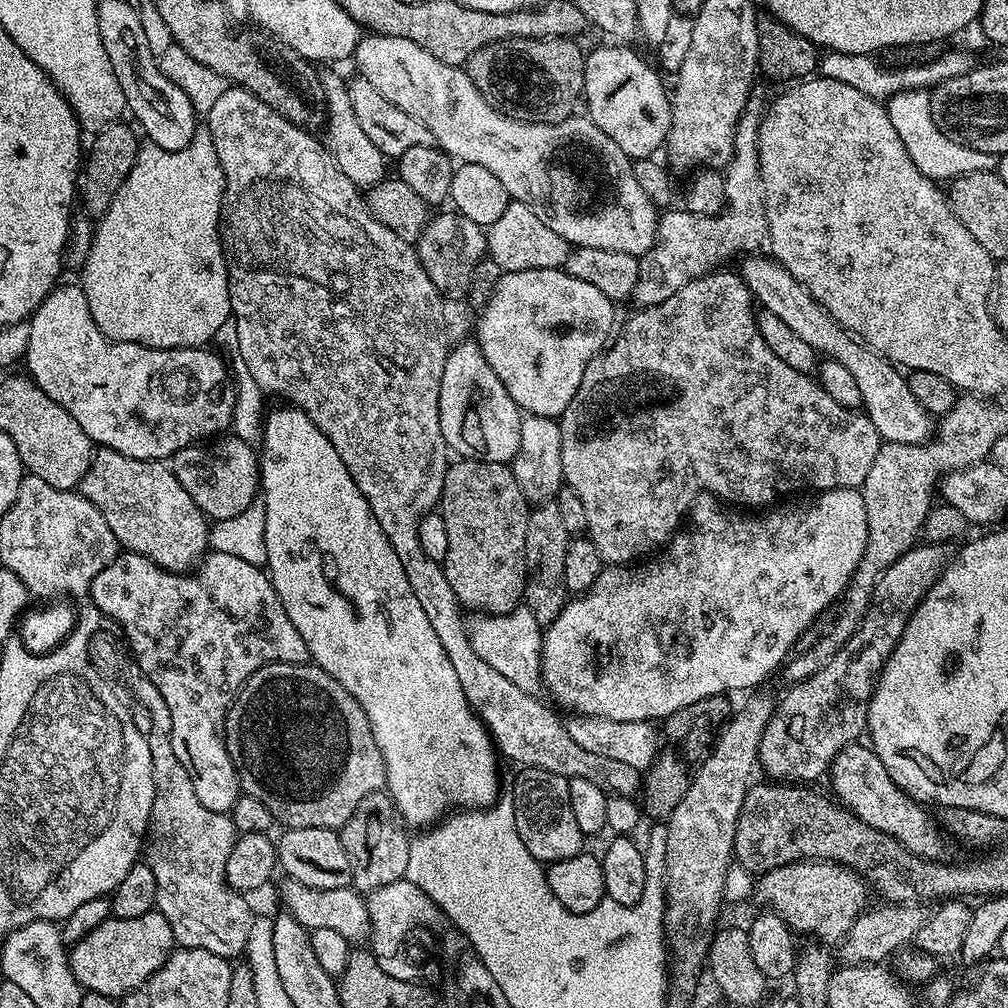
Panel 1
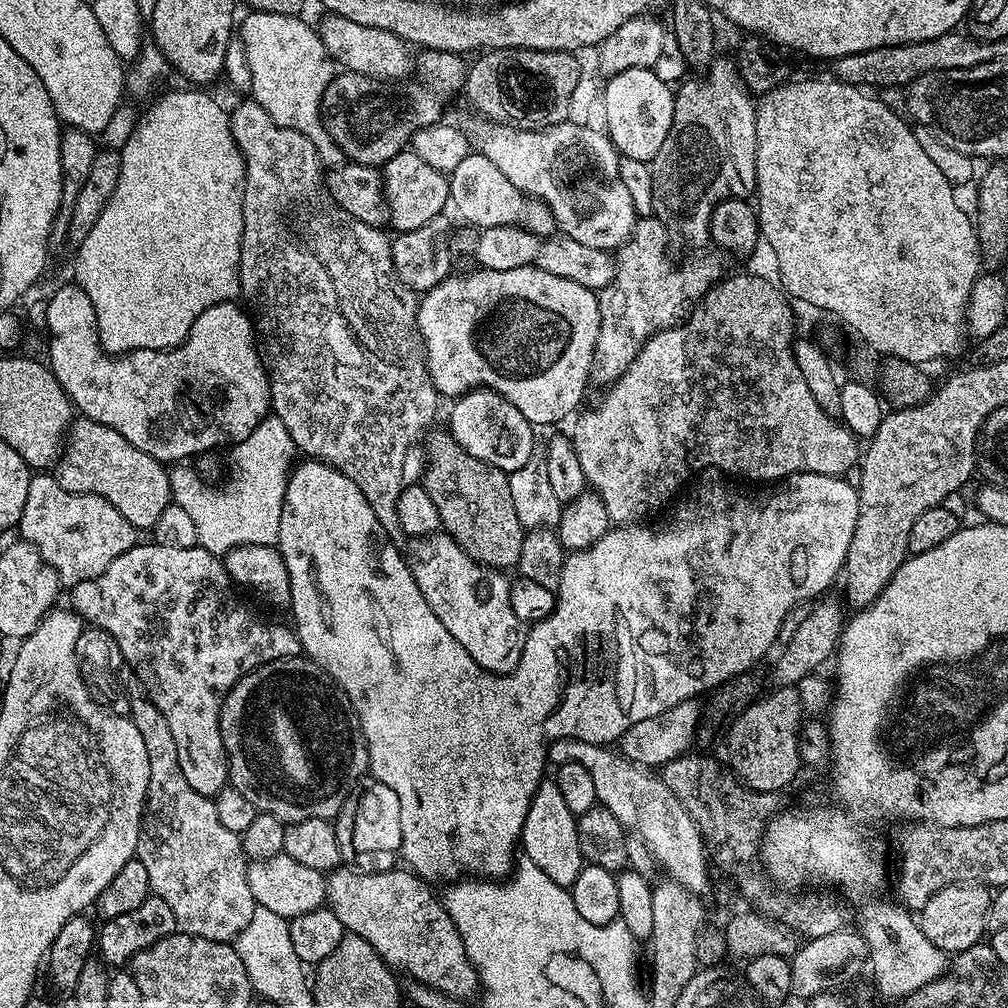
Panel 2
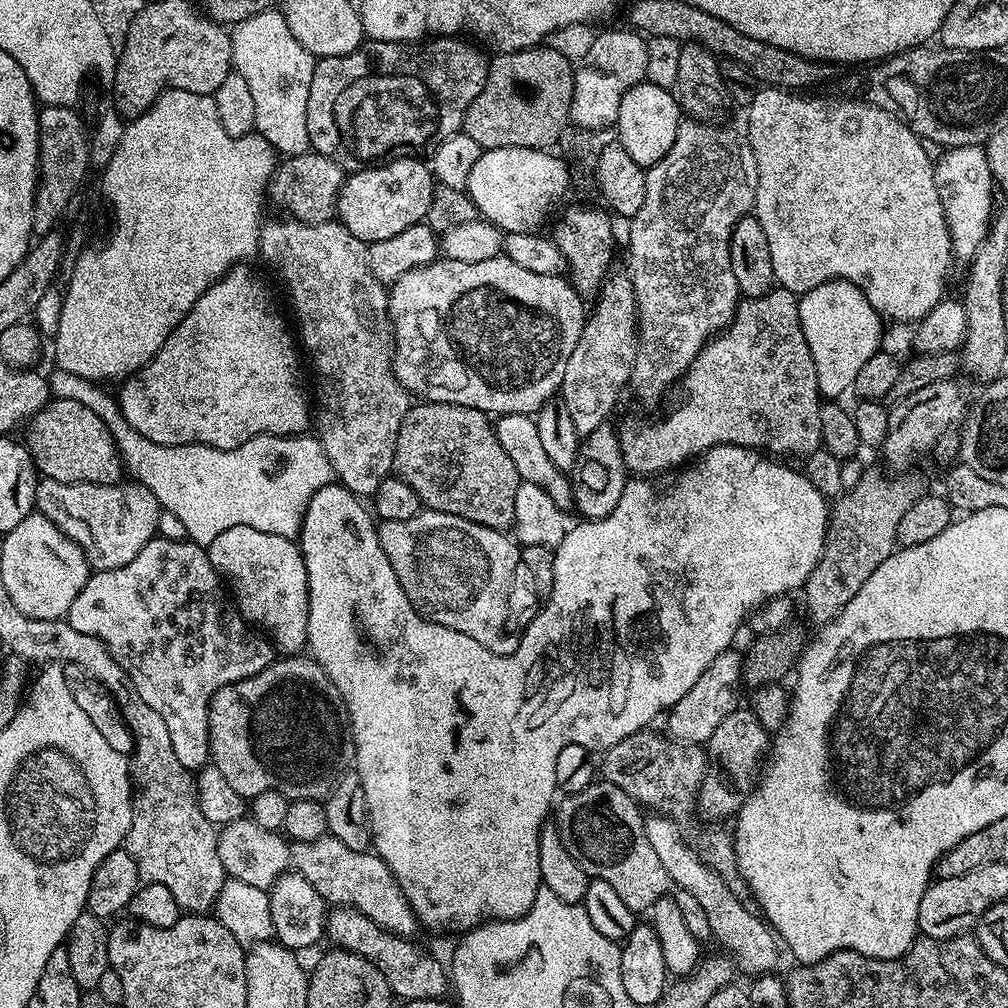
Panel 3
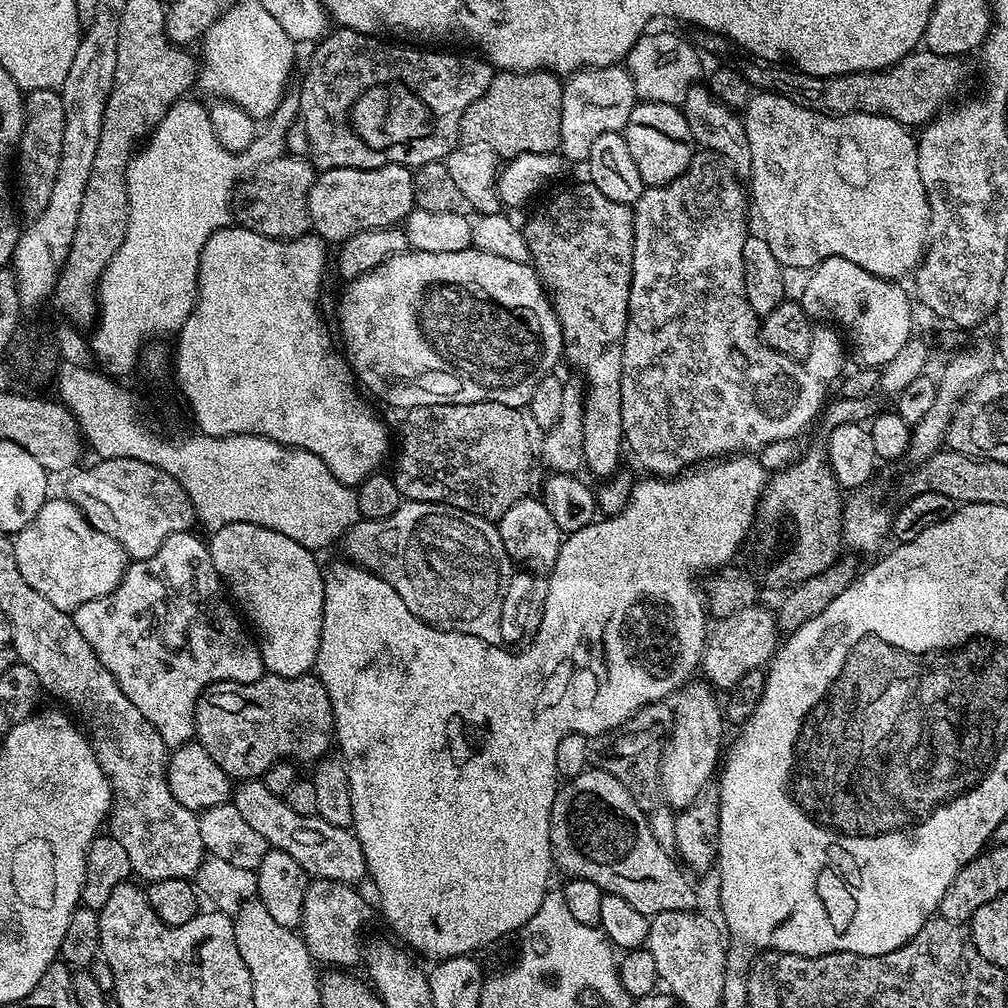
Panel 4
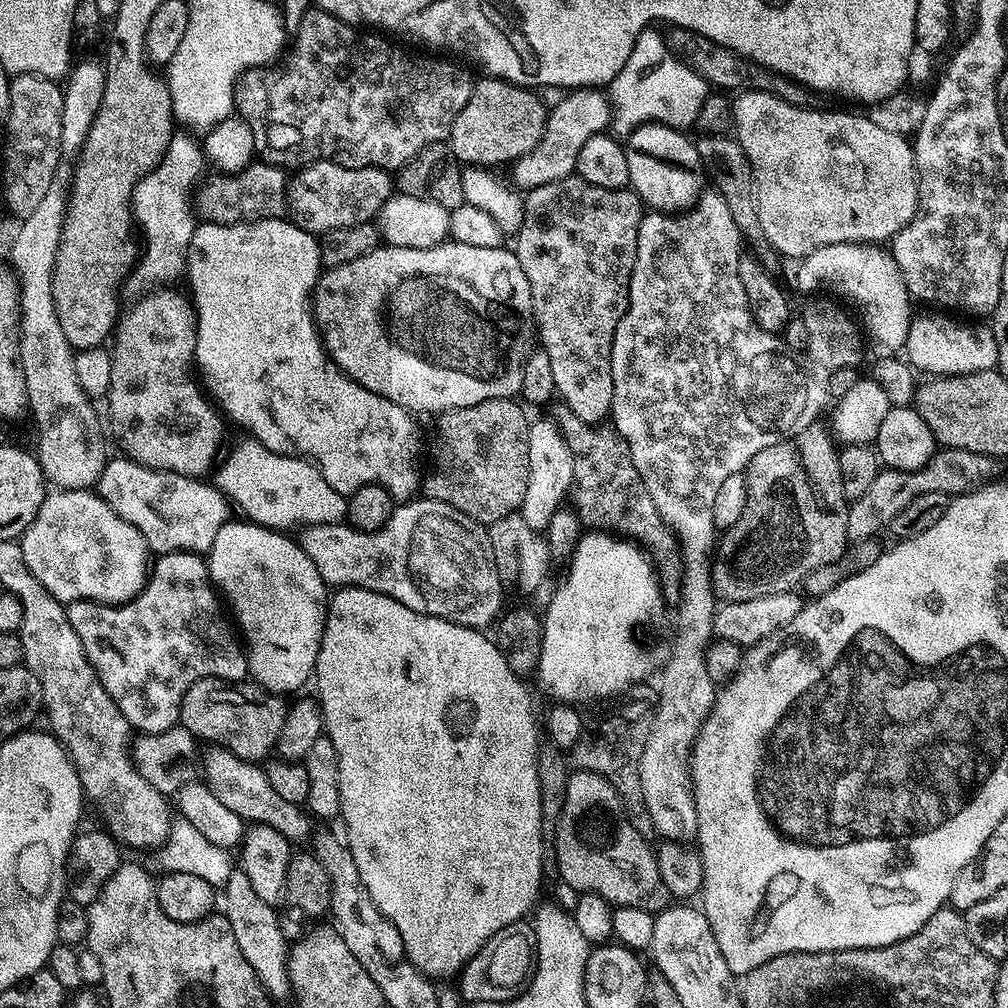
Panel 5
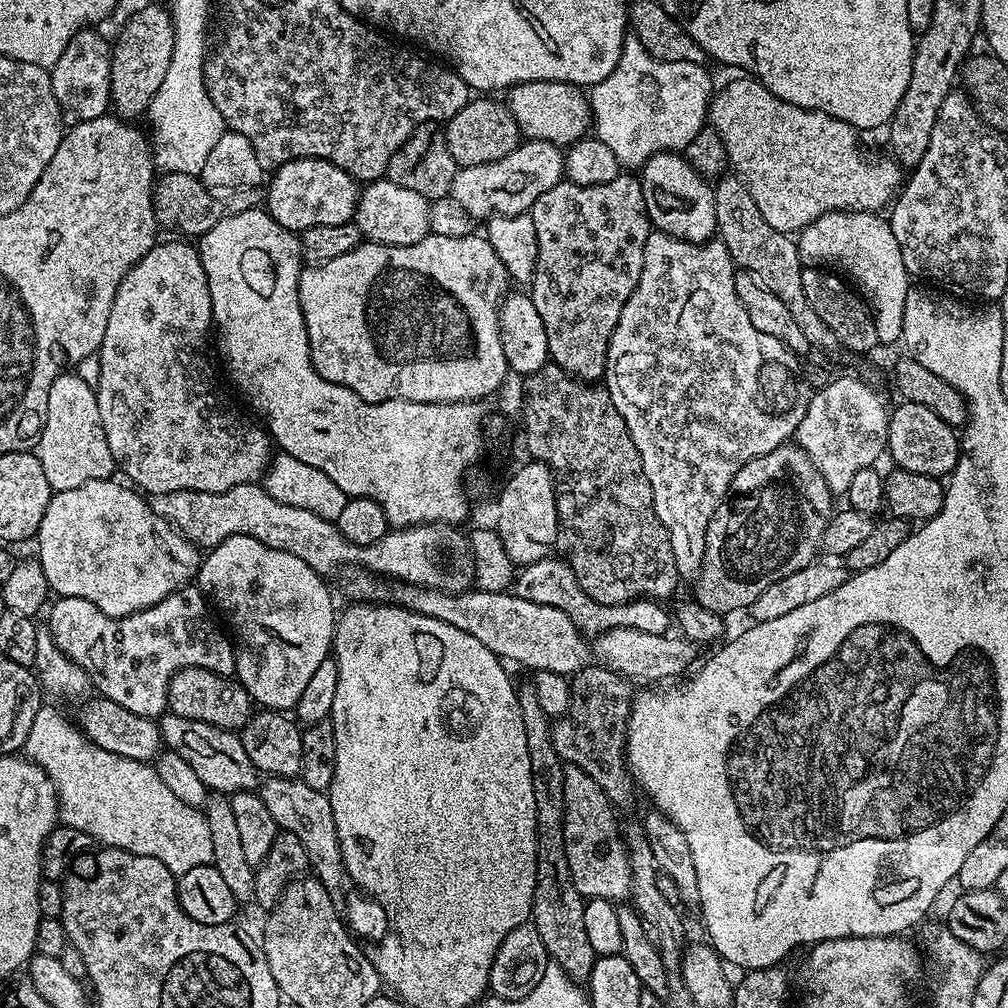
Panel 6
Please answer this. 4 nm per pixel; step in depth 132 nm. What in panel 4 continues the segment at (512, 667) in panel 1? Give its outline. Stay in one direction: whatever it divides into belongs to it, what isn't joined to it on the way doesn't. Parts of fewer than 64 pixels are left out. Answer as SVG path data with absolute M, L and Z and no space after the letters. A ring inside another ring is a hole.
M409 500L390 518L360 519L344 533L343 544L348 560L370 570L382 582L390 582L398 590L398 598L419 620L450 632L470 634L487 644L500 644L502 598L514 561L506 554L500 529L493 521L449 504Z

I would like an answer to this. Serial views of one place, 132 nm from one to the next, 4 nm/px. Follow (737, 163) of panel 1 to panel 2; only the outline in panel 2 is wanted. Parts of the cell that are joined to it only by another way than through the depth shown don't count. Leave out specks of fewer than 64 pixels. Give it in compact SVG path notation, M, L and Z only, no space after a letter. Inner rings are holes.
M655 215L642 216L637 219L628 241L615 249L612 280L598 292L600 325L592 355L590 380L593 385L616 383L655 332L687 320L696 301L725 279L729 269L723 251L711 250L679 268L668 257L668 239L670 233L661 220Z

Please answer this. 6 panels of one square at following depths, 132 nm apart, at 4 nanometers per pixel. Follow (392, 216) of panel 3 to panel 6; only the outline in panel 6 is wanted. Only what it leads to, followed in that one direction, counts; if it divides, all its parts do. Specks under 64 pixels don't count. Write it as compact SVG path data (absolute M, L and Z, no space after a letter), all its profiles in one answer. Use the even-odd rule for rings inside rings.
M309 156L291 160L275 169L271 176L267 181L266 210L274 222L286 230L299 234L310 226L342 226L356 215L361 185L346 174L346 170L334 166L329 160L315 160Z

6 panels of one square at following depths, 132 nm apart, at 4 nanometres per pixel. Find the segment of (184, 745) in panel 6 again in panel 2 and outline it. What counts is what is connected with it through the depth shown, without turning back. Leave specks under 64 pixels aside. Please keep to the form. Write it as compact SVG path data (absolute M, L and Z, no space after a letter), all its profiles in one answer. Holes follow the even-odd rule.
M351 866L334 868L331 872L327 873L326 876L328 882L328 895L326 897L327 907L331 908L333 914L338 918L338 922L342 922L345 932L353 932L362 938L366 938L366 942L370 942L370 946L374 946L376 953L384 959L384 963L387 964L389 968L399 970L401 973L404 971L406 975L412 976L408 978L411 978L417 984L425 984L427 988L433 988L442 994L453 996L459 1000L471 1001L473 997L477 995L478 989L480 988L480 976L474 970L474 966L466 954L466 946L462 942L462 934L458 934L458 926L454 926L450 914L444 908L441 897L437 895L437 893L435 896L435 894L428 889L431 887L429 887L425 881L421 880L415 872L411 870L403 871L404 872L395 872L395 870L389 870L387 872L362 872Z

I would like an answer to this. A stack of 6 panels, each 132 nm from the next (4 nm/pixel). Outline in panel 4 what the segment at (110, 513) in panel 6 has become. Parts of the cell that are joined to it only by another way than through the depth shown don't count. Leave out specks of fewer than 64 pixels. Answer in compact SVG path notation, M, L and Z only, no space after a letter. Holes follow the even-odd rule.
M49 498L44 501L42 510L20 532L15 533L14 558L18 562L18 574L30 586L30 590L38 590L46 602L58 606L58 610L73 613L82 602L90 602L94 598L102 598L119 586L124 570L130 563L130 557L124 552L124 547L110 534L98 530L80 513L80 508L63 498Z

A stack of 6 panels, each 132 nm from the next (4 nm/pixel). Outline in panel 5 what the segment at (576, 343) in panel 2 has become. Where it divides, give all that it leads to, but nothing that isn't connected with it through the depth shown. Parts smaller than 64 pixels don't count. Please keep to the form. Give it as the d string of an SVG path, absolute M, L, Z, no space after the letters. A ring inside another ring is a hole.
M445 242L422 250L381 246L370 250L370 254L362 254L362 258L354 258L354 262L346 262L342 266L321 271L320 279L310 293L310 307L316 326L320 329L320 339L324 342L325 352L351 380L390 402L401 404L413 414L439 414L448 412L451 408L474 406L490 398L515 397L522 386L524 363L527 362L528 353L534 344L534 317L530 282L526 282L526 274L522 274L522 266L515 251L508 249L507 252L506 249L504 246L462 246L455 242Z

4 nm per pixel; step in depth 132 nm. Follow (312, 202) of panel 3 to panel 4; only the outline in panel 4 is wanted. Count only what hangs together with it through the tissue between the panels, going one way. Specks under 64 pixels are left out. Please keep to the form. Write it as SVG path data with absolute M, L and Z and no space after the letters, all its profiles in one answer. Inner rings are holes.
M285 154L260 164L251 176L236 185L235 223L275 240L297 240L299 236L309 235L308 195L317 175L317 169L303 155Z

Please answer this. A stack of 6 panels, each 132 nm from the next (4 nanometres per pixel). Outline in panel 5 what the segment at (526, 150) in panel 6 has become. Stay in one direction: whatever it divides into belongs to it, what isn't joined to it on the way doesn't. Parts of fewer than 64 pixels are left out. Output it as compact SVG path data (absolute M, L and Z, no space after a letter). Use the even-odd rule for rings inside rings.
M577 88L569 91L555 105L551 105L546 122L544 136L522 158L518 158L511 165L511 183L520 190L531 190L538 186L546 186L555 180L564 180L573 175L578 162L578 153L582 151L582 145L588 139L594 138L594 134L605 131L609 127L612 119L612 105L609 97L604 96L603 91L596 88Z

